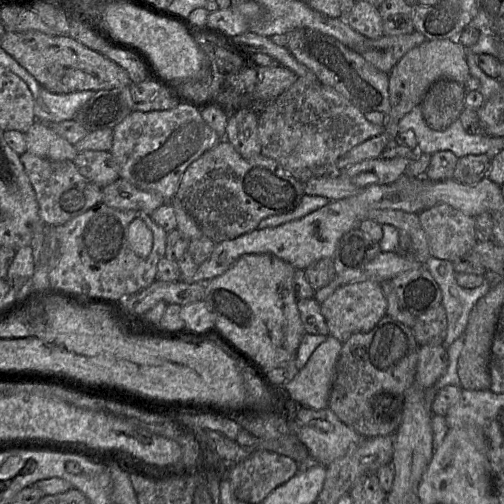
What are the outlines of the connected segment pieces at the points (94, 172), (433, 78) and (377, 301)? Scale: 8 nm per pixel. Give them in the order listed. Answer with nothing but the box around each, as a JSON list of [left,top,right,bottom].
[[73,151,120,188],[384,39,469,148],[321,280,387,343]]

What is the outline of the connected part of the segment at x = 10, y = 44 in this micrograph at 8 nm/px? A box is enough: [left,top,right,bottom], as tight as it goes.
[1,30,133,93]

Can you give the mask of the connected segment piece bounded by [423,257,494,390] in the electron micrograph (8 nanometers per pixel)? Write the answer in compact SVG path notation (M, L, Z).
M430 257L423 265L425 265L430 270L430 273L432 274L434 280L436 281L441 290L441 304L443 305L447 316L447 333L442 346L447 351L449 357L449 365L446 372L439 378L439 380L433 386L436 390L440 390L445 386L460 385L458 376L458 359L464 345L464 331L467 326L468 318L476 302L488 293L494 283L486 281L475 288L462 288L456 282L456 272L453 269L452 261L446 261Z

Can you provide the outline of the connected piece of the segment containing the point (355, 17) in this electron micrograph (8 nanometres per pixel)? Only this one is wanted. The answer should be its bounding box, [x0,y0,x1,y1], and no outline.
[345,2,384,39]

